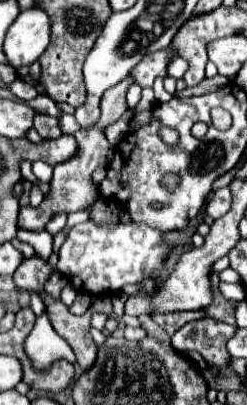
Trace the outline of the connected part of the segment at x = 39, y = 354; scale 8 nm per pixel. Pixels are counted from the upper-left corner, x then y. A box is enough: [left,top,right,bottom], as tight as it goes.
[25,314,75,372]

